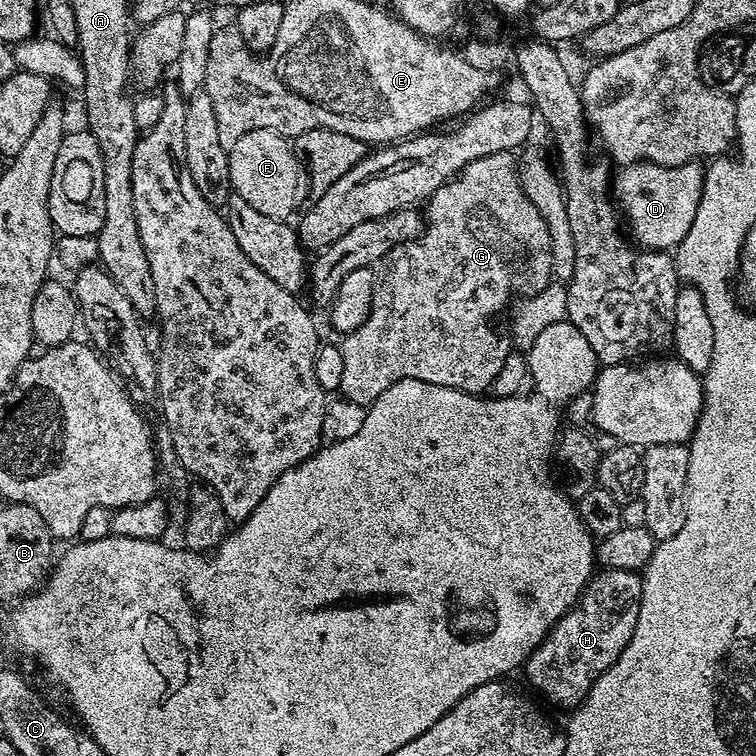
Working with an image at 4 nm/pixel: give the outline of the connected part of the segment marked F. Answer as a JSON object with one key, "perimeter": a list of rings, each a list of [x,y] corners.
{"perimeter":[[[250,130],[228,153],[228,179],[231,191],[246,198],[258,214],[266,214],[271,220],[289,219],[288,215],[296,208],[296,199],[302,196],[302,165],[292,145],[285,137],[270,130]]]}

